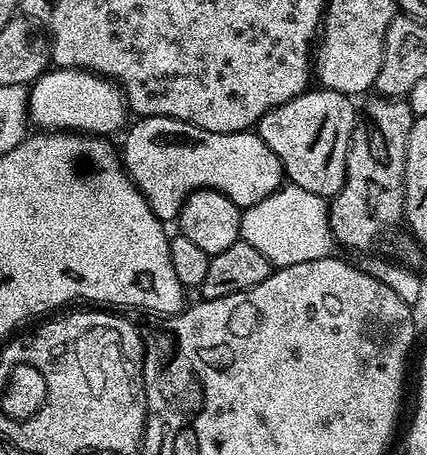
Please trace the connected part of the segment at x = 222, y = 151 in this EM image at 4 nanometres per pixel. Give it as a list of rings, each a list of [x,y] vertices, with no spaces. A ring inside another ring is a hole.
[[[141,117],[133,122],[133,125],[131,122],[127,126],[126,132],[123,134],[123,137],[125,136],[124,149],[122,145],[124,169],[146,199],[150,211],[154,211],[154,215],[160,221],[175,222],[182,211],[184,200],[199,189],[218,191],[222,195],[226,195],[226,199],[239,205],[241,210],[245,210],[254,203],[266,199],[266,195],[270,195],[285,184],[286,178],[282,163],[278,159],[278,155],[274,155],[274,151],[270,151],[270,147],[266,147],[259,132],[206,131],[202,127],[194,127],[190,123],[169,117]]]

